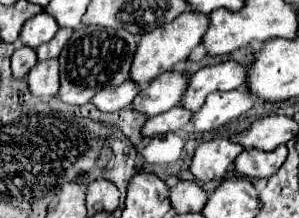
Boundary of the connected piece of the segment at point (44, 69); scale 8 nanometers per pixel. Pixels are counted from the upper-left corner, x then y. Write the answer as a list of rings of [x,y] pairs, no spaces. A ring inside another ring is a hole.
[[[58,59],[40,61],[28,73],[28,87],[34,97],[52,97],[56,95],[60,81],[58,81]]]

